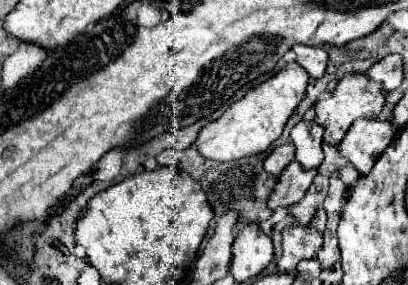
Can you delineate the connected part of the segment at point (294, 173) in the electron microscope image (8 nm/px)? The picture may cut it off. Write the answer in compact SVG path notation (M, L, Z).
M289 163L283 173L277 177L277 185L273 187L267 207L271 211L279 209L279 207L291 207L293 203L301 201L305 191L309 189L309 183L315 177L315 169L313 171L305 171L303 167L297 167L297 163Z

